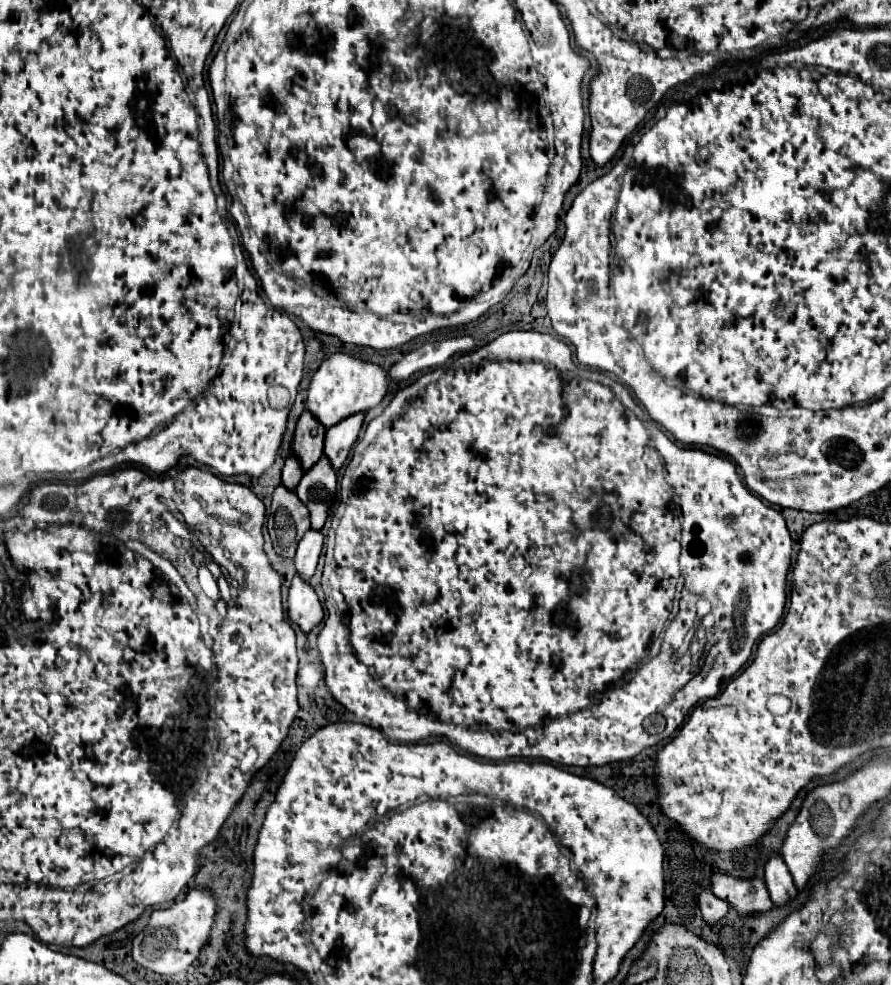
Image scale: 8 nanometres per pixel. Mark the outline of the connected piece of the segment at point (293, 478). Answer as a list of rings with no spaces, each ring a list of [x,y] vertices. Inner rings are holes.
[[[289,455],[285,461],[285,467],[283,467],[283,485],[287,489],[295,489],[301,475],[303,475],[303,467],[301,467],[299,459],[295,455]]]

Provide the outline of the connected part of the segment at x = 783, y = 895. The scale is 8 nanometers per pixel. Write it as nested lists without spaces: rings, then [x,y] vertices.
[[[773,853],[765,865],[765,883],[775,905],[783,905],[797,895],[797,887],[781,853]]]

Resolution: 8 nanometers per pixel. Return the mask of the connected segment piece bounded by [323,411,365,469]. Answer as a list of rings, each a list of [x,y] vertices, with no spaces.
[[[361,411],[361,415],[351,415],[349,419],[343,419],[341,423],[337,423],[337,427],[329,427],[325,433],[325,457],[329,457],[329,461],[333,463],[335,469],[339,469],[347,455],[349,449],[353,447],[353,443],[359,437],[361,425],[363,425],[365,413]]]

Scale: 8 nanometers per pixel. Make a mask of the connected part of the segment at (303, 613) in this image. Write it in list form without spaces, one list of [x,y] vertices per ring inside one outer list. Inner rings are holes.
[[[295,575],[291,581],[287,611],[289,611],[289,619],[297,623],[303,633],[309,633],[323,619],[323,607],[315,589],[309,585],[309,581],[301,579],[299,575]]]

